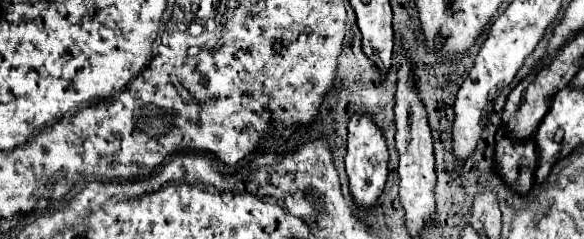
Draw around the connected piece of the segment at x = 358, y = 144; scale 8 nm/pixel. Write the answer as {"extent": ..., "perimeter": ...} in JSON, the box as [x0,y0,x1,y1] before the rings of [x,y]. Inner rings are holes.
{"extent":[345,114,389,206],"perimeter":[[[353,114],[347,122],[347,130],[349,130],[349,138],[347,138],[345,166],[347,166],[347,176],[349,176],[349,190],[357,204],[373,206],[379,194],[383,192],[383,186],[387,180],[389,152],[387,152],[385,138],[379,126],[367,114]]]}

